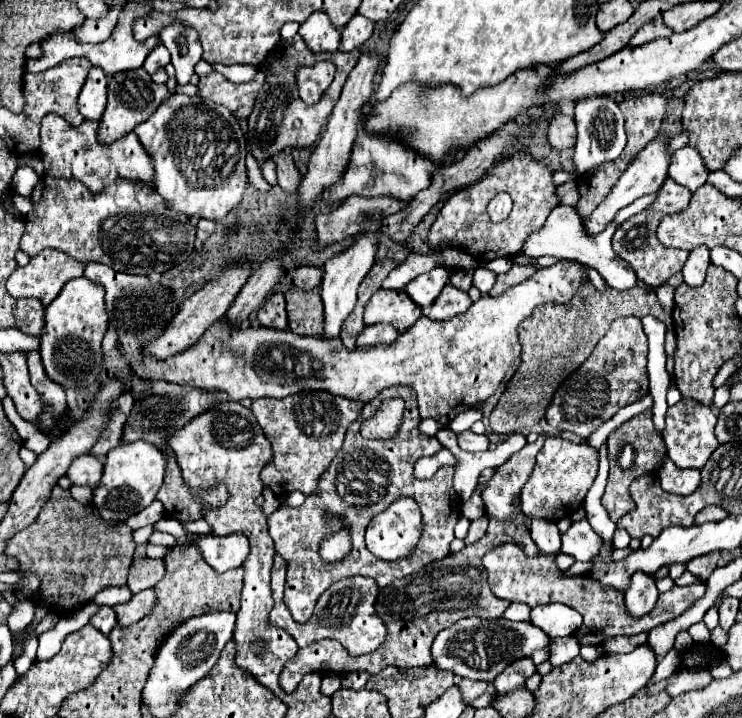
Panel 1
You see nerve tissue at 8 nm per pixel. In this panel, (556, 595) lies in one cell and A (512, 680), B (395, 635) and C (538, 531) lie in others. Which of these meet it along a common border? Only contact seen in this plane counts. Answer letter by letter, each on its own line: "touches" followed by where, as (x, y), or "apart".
A: apart
B: touches (486, 571)
C: touches (547, 554)

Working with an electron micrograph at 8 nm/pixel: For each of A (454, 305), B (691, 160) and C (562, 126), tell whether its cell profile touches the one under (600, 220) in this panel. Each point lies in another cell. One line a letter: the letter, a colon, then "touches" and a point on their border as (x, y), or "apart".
A: apart
B: touches (668, 165)
C: apart

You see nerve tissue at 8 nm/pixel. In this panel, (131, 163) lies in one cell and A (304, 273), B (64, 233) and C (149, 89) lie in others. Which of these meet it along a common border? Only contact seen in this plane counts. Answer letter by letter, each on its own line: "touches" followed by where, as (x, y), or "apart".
A: apart
B: touches (104, 188)
C: touches (113, 141)

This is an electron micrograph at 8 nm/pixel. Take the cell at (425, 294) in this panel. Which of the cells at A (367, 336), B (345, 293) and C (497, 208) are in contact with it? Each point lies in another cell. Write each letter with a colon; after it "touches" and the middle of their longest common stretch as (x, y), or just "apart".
A: apart
B: apart
C: apart

